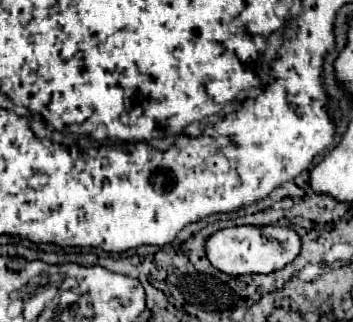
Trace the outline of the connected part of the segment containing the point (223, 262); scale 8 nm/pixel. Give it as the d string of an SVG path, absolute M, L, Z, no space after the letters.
M232 226L214 232L206 240L206 258L224 274L270 274L290 264L300 252L300 238L290 228L276 226Z

